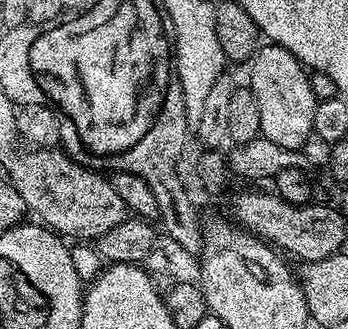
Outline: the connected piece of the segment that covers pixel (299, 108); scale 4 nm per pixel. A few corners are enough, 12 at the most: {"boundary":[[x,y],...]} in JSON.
{"boundary":[[277,43],[248,69],[260,135],[301,150],[318,104],[304,64]]}

